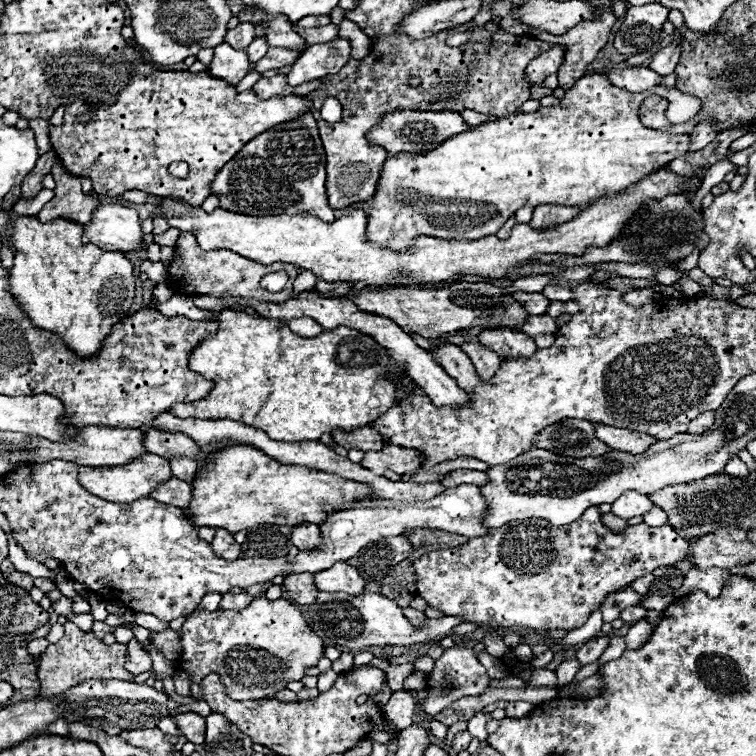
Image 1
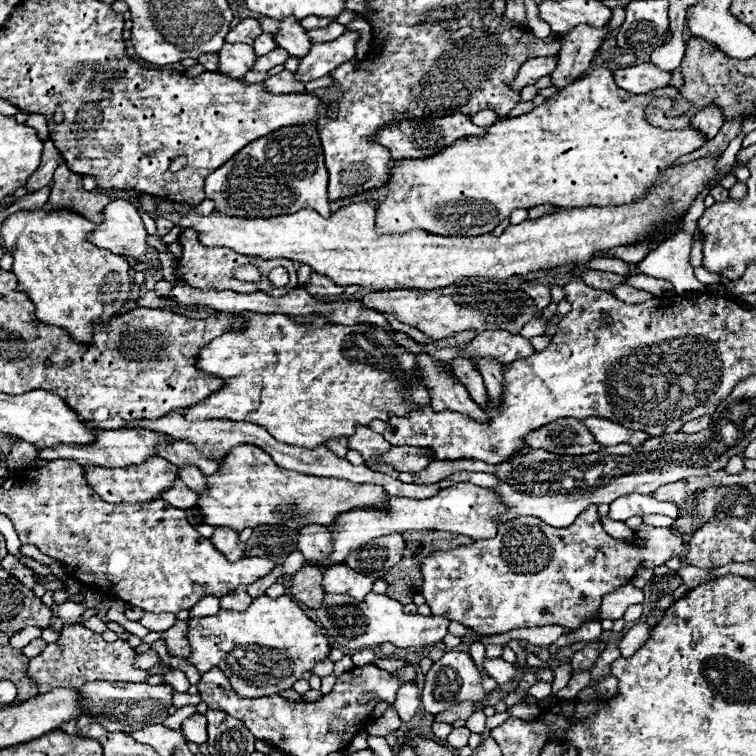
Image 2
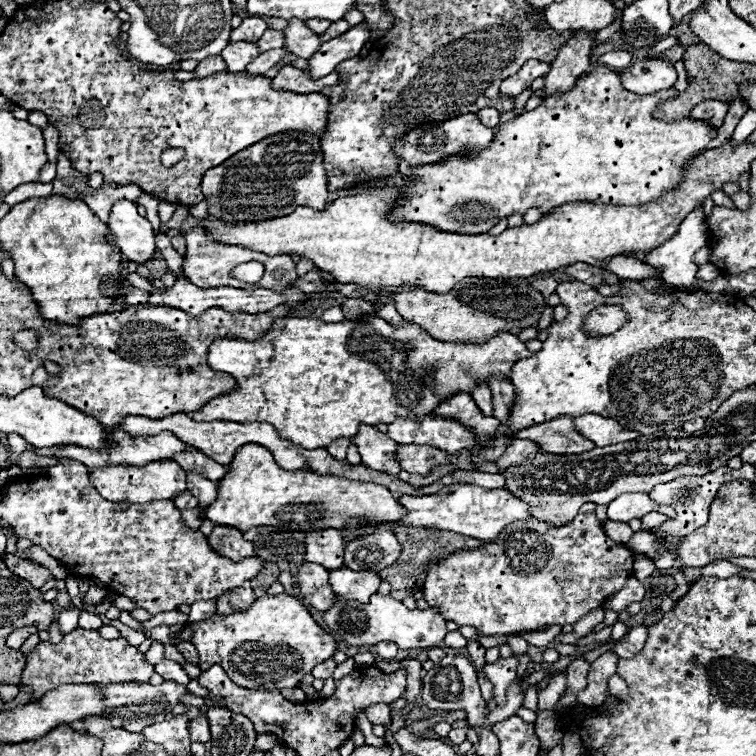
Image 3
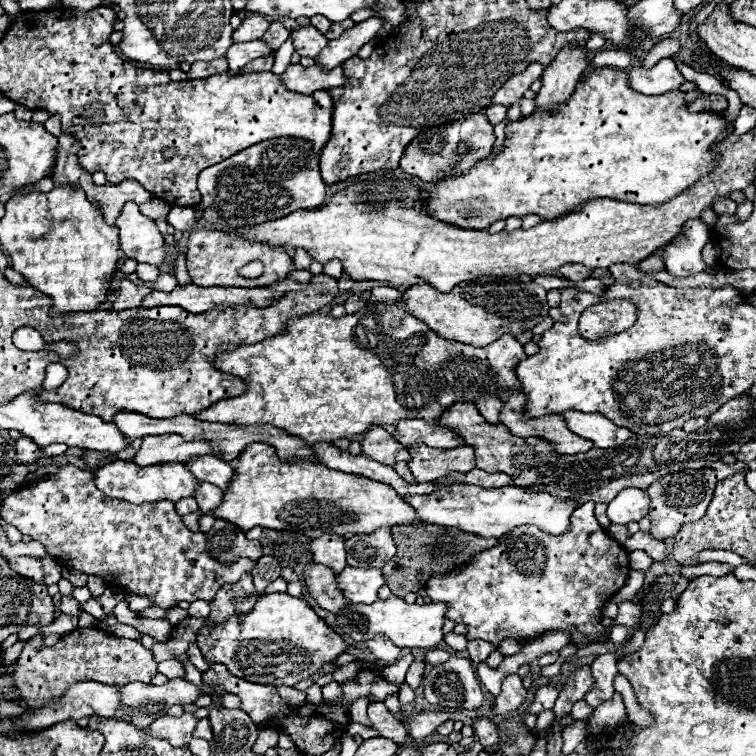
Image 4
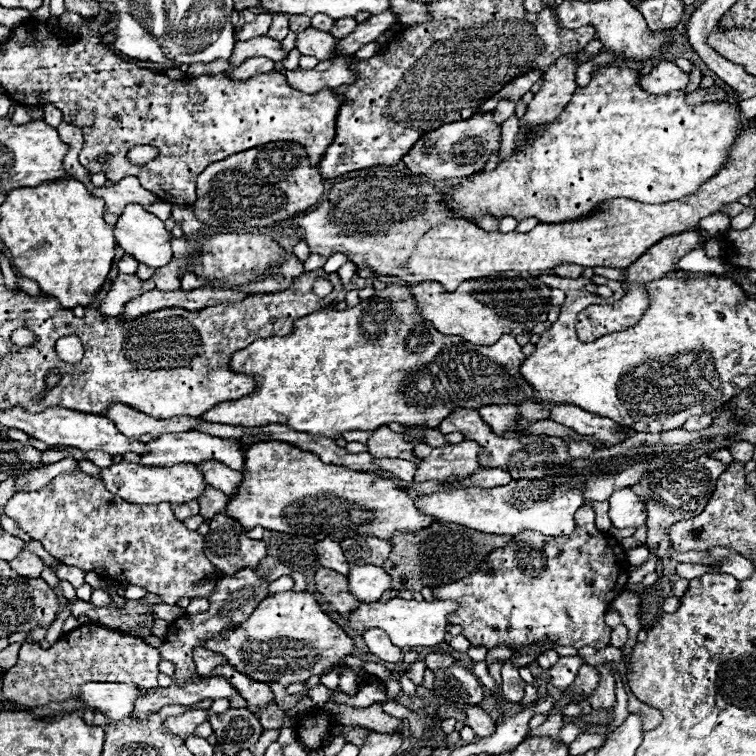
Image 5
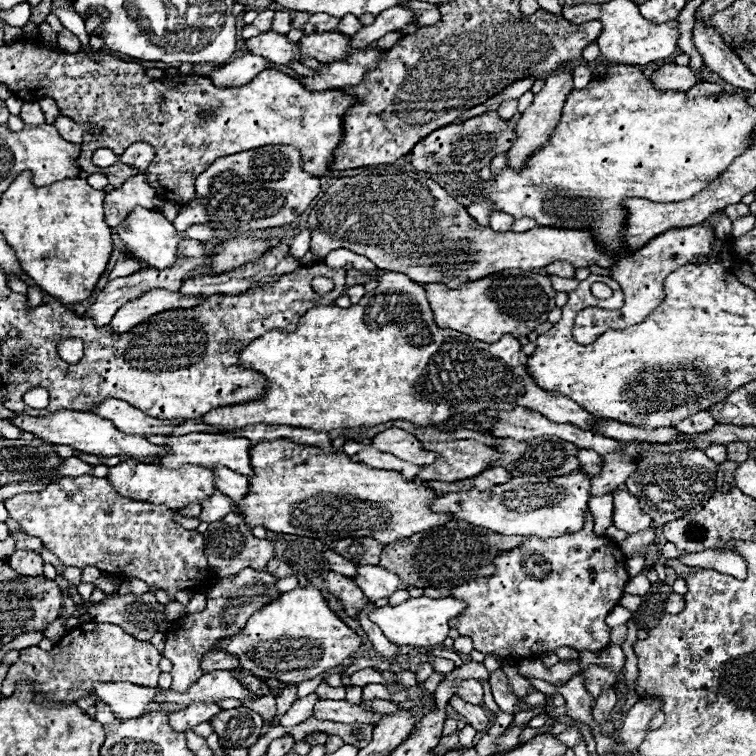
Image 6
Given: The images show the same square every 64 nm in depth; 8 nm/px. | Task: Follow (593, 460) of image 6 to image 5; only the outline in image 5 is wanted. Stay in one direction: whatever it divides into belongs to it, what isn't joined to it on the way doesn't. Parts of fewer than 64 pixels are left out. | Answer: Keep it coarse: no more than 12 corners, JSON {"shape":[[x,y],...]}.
{"shape":[[572,442],[570,456],[572,458],[588,458],[594,454],[594,446],[588,442]]}

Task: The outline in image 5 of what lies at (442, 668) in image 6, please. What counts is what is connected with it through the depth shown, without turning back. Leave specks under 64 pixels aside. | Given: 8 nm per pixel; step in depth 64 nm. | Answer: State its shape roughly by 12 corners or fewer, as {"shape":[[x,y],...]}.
{"shape":[[428,654],[424,662],[430,670],[448,668],[450,656]]}

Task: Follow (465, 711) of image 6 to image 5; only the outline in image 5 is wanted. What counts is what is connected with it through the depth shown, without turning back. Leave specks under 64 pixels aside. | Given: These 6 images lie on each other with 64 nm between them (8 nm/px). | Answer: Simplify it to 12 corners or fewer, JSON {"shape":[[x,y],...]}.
{"shape":[[462,706],[466,724],[488,738],[496,724],[480,706]]}

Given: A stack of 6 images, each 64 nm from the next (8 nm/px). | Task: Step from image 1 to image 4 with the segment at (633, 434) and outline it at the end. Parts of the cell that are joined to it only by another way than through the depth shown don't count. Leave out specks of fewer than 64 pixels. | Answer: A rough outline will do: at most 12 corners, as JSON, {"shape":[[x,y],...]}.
{"shape":[[566,410],[560,416],[574,434],[596,448],[612,448],[630,438],[602,414]]}

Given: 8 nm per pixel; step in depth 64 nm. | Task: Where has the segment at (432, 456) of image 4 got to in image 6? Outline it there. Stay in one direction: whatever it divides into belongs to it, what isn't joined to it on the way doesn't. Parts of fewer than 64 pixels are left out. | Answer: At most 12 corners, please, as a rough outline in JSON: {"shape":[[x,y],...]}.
{"shape":[[476,440],[426,442],[440,460],[416,478],[456,482],[490,470],[500,454]]}

